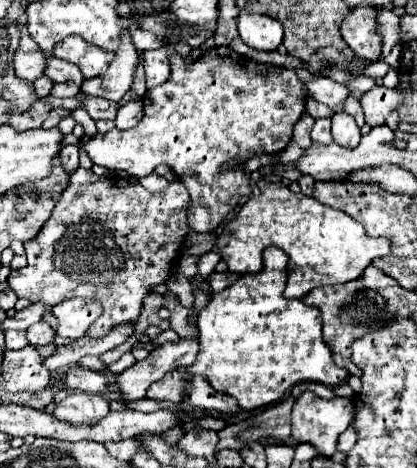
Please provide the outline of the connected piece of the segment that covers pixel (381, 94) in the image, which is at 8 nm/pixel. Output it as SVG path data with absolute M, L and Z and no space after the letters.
M373 86L359 98L359 102L365 114L365 122L369 126L381 126L385 124L385 118L401 104L401 92L385 86Z

